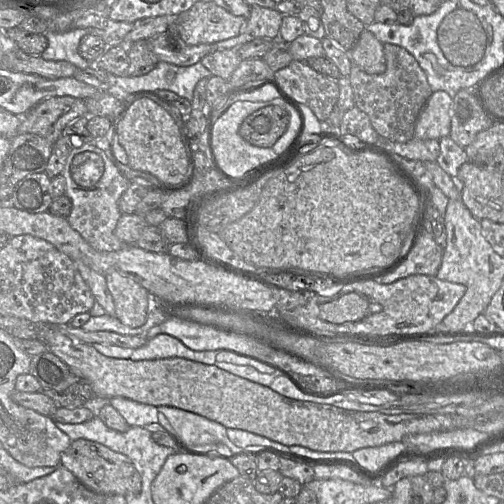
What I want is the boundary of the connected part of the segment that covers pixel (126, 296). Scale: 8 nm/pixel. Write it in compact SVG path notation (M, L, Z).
M117 271L107 273L105 279L114 302L116 318L131 328L143 325L153 301L149 292Z

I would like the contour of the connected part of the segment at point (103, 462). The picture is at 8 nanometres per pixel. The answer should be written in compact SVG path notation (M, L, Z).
M87 439L71 441L69 447L61 454L60 465L96 493L126 496L141 491L141 476L132 461L127 456L94 441Z

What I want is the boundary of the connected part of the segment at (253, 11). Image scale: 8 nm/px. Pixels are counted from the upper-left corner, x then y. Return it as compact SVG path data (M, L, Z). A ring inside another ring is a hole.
M258 5L250 6L250 13L246 19L244 30L253 38L279 38L282 14L276 9L269 9Z

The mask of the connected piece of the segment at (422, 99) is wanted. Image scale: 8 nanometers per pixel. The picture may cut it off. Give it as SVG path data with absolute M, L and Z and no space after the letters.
M385 43L384 55L386 70L381 74L369 74L352 61L349 79L353 88L355 105L368 115L372 126L381 138L396 142L406 142L415 137L416 122L433 90L425 71L408 50L396 44Z

